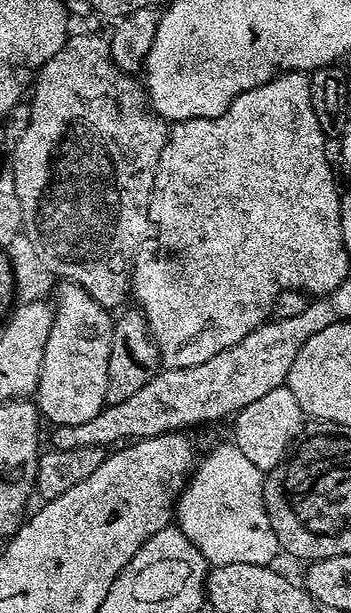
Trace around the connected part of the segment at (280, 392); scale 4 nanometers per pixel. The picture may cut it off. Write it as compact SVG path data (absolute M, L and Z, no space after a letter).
M286 386L275 388L234 414L233 443L241 450L241 454L245 454L245 458L249 458L249 462L253 462L253 466L257 466L257 470L266 474L287 459L297 437L304 431L303 420L304 410L297 398L293 398L293 390Z

